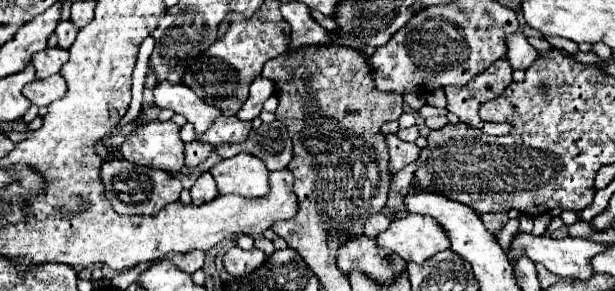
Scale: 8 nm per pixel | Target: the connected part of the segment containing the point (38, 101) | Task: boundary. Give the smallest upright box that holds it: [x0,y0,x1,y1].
[23,73,67,107]

